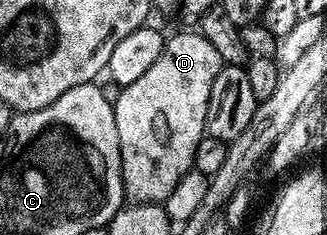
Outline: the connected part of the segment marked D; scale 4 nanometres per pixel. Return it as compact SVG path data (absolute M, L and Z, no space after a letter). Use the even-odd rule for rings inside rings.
M201 31L178 32L175 36L170 34L166 36L164 50L160 50L160 58L156 58L154 65L141 78L136 78L136 82L121 89L118 97L113 97L116 134L120 134L122 191L127 201L136 204L164 202L168 194L172 194L176 182L180 182L180 178L193 169L196 146L207 135L206 115L212 82L216 82L216 74L220 74L223 67L220 54L216 54L216 46L212 46Z

